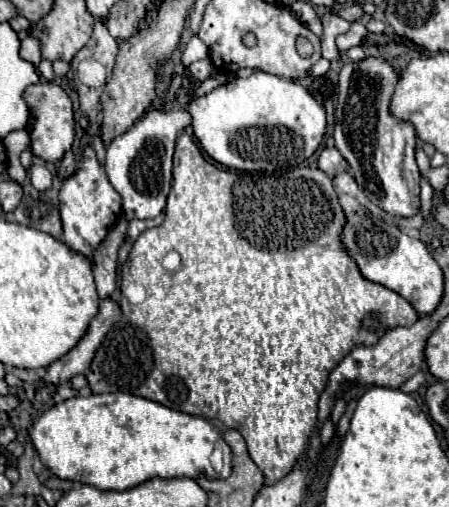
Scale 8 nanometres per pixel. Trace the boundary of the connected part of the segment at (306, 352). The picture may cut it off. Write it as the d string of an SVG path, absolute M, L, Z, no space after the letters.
M183 131L177 137L177 145L175 145L173 187L167 197L165 211L167 211L167 215L165 215L163 225L143 231L137 237L137 241L133 243L133 249L129 251L129 259L127 259L127 271L125 271L125 263L121 267L123 317L119 323L113 325L113 329L107 333L105 341L97 349L93 363L85 373L87 381L93 389L93 393L123 391L123 393L139 395L139 397L157 401L161 405L167 405L171 409L207 417L215 423L221 423L223 427L237 429L247 441L251 459L263 471L267 483L273 485L275 481L279 481L287 473L291 473L293 465L307 451L309 437L317 425L317 403L319 403L321 393L327 387L329 373L347 357L347 353L355 345L373 345L387 331L387 327L393 329L399 325L413 325L419 319L419 315L411 307L411 303L405 301L399 293L361 277L359 267L355 265L353 257L345 249L345 243L341 237L345 221L347 221L345 213L337 201L337 193L333 189L331 179L317 167L299 165L287 173L281 173L281 177L273 175L273 173L245 173L245 171L237 173L237 171L221 169L221 167L213 165L211 161L207 161L203 157L199 145L195 143L195 139Z

